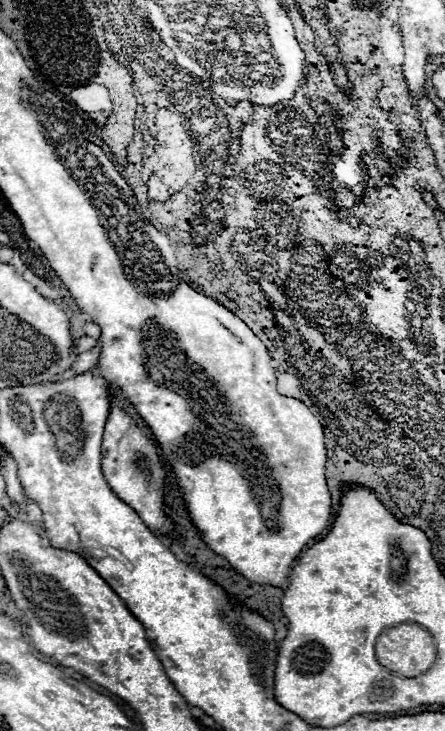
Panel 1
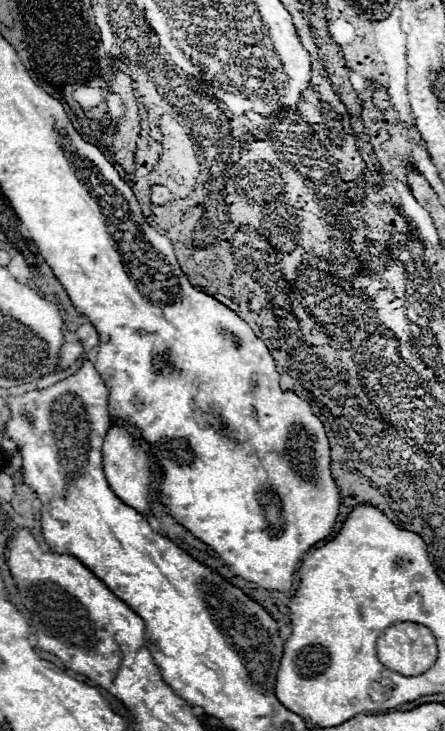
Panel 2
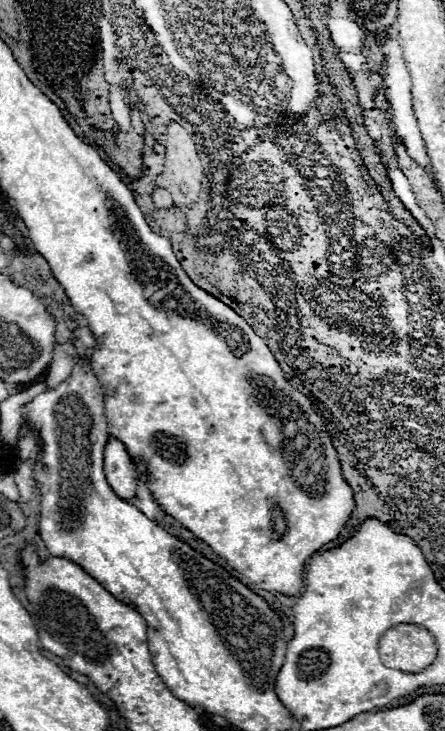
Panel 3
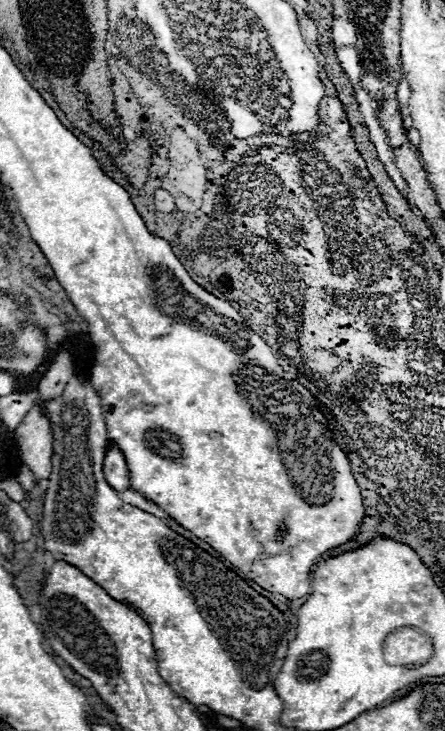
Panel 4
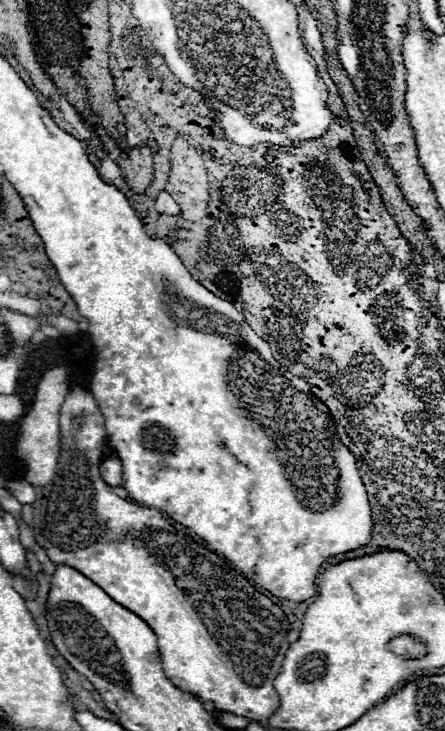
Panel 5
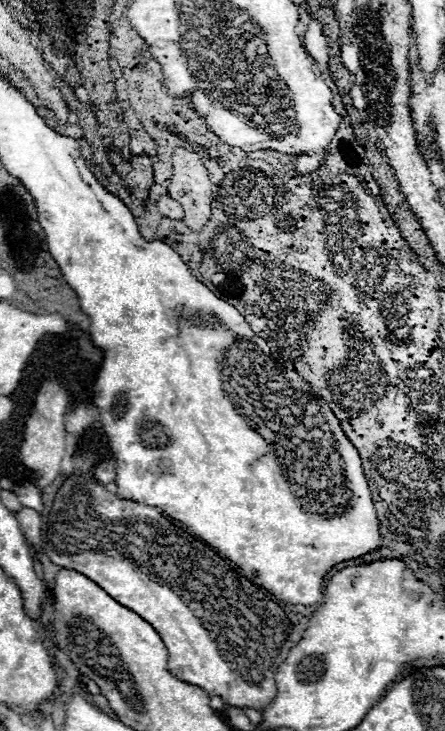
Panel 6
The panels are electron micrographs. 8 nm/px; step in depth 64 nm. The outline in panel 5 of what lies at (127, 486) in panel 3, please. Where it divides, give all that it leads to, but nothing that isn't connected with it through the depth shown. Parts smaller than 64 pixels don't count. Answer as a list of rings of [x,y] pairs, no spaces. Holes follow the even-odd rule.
[[[106,458],[100,464],[100,476],[110,486],[120,486],[122,482],[122,464],[118,458]]]

